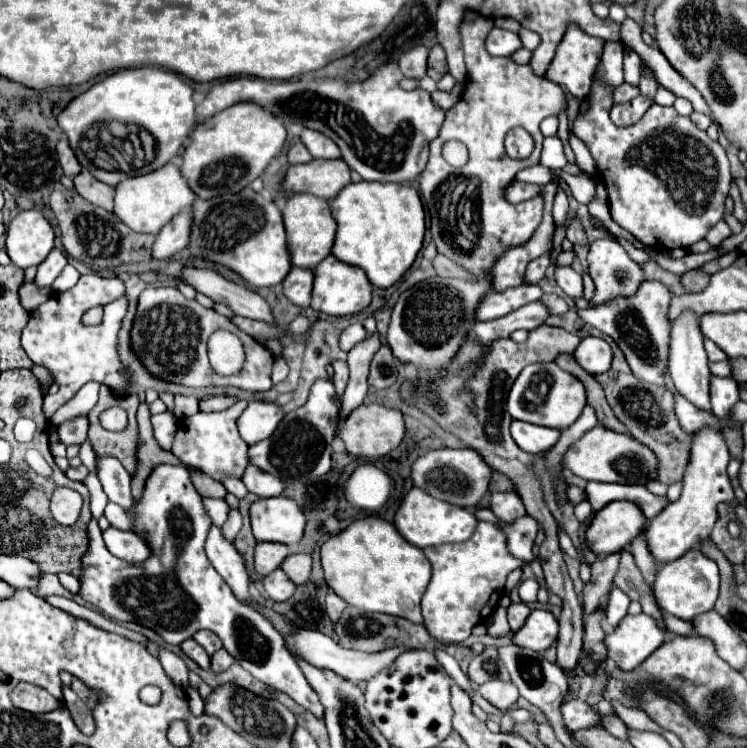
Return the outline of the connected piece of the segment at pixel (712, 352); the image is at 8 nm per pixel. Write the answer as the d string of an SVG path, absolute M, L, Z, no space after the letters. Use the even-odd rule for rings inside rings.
M705 339L705 351L707 351L707 357L709 357L711 363L715 363L715 361L725 361L725 359L727 359L727 355L725 355L715 343L711 343L709 339Z

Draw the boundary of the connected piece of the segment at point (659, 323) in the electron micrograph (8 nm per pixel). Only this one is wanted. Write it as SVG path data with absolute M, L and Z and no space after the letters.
M645 281L631 297L615 297L611 301L605 301L603 305L597 305L587 311L577 311L577 313L585 323L613 337L617 347L627 357L627 363L635 373L635 377L651 385L665 387L665 369L667 369L667 357L669 357L667 349L669 349L669 335L671 335L669 333L671 319L667 317L669 301L671 301L671 295L665 285L661 285L659 281Z

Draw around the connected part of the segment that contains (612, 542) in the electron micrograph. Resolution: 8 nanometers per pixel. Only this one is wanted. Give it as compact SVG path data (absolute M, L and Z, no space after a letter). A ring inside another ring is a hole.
M613 501L597 511L585 531L585 543L595 555L623 551L625 545L643 529L645 517L631 501Z

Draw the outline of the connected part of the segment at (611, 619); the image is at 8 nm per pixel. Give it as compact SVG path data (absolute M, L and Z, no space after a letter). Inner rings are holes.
M613 587L609 591L609 599L607 599L607 607L605 607L605 619L611 627L615 627L625 615L627 615L627 607L629 607L629 597L619 591L617 587Z

